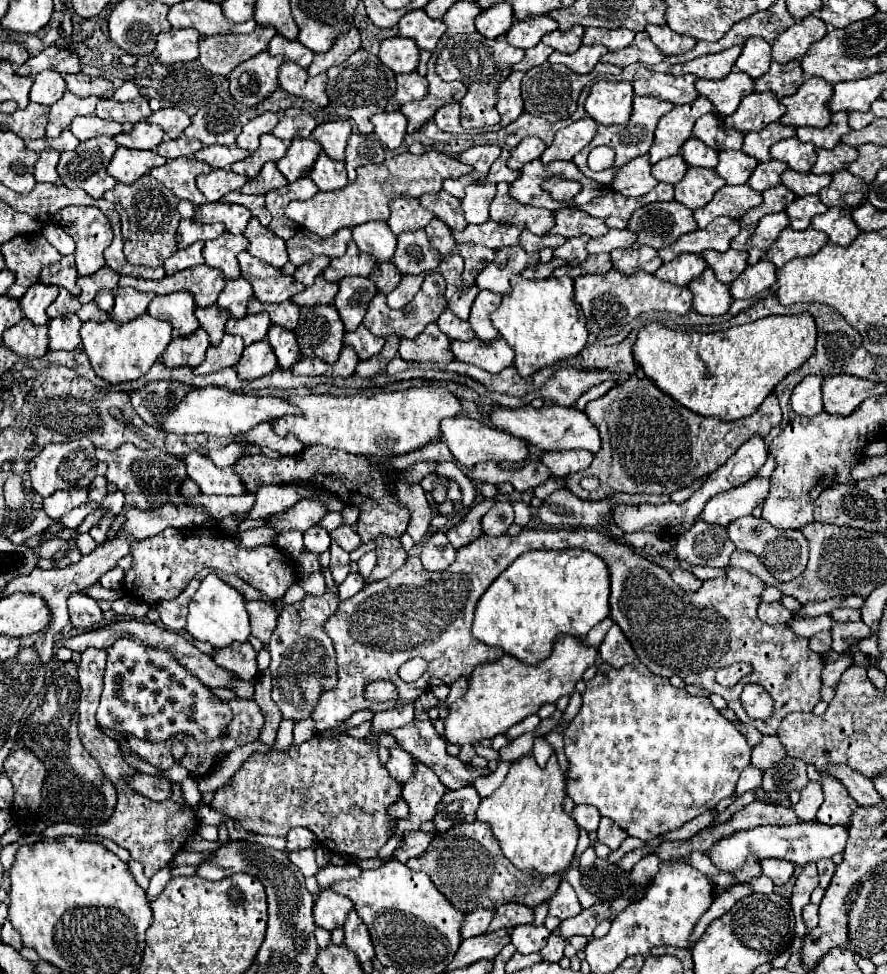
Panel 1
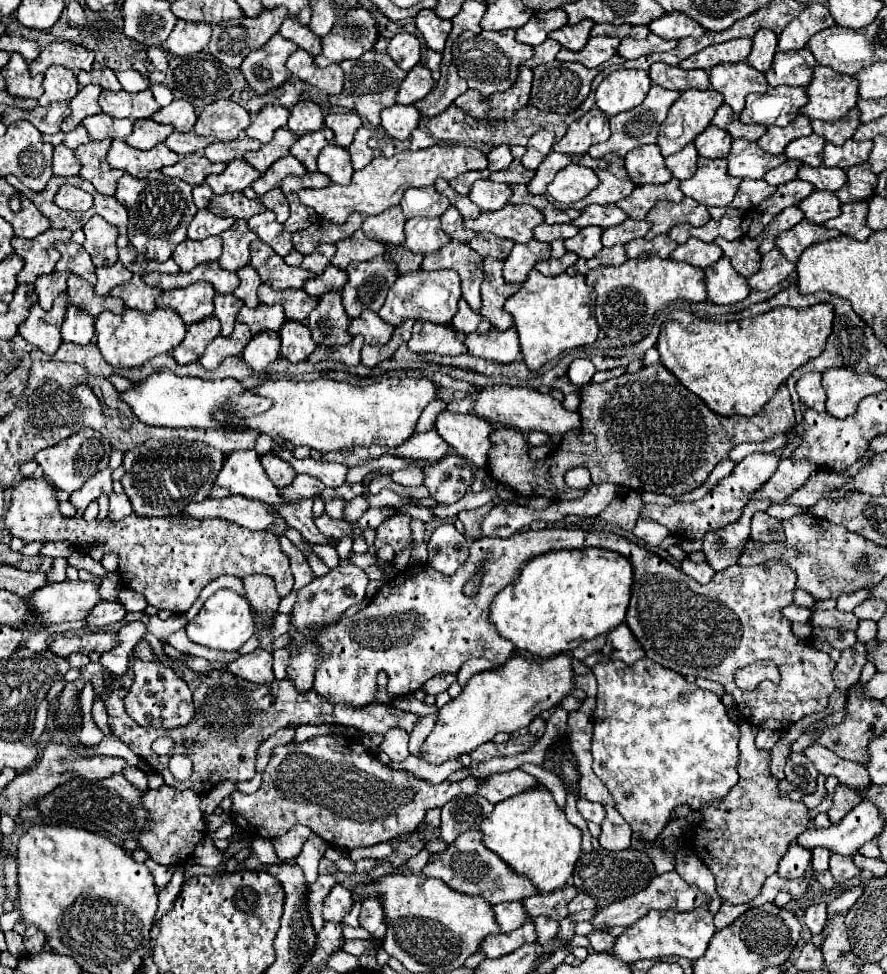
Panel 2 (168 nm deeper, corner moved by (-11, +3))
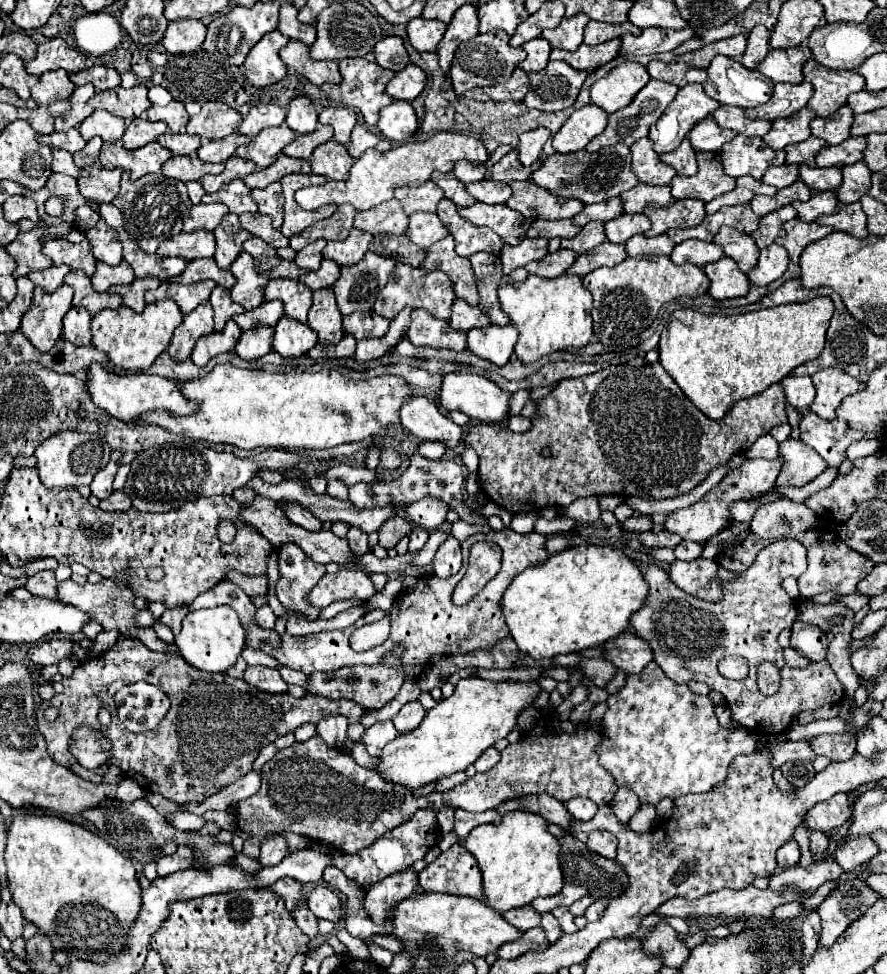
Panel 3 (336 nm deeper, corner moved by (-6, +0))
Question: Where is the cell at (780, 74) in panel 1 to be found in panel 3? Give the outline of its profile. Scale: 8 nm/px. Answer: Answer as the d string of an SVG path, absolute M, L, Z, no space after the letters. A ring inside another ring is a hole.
M797 45L793 49L771 49L769 55L759 63L757 71L769 77L773 83L801 83L803 81L803 63L811 57L809 47Z

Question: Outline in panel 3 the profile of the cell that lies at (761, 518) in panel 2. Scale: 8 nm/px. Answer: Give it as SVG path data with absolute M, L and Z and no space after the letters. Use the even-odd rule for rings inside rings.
M779 499L757 507L751 521L751 531L759 537L781 539L787 535L797 535L809 529L816 529L822 520L805 503L795 503L789 499Z

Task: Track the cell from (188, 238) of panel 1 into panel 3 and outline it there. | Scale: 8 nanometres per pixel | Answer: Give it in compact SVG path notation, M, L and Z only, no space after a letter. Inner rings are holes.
M199 203L199 205L193 205L189 217L185 219L183 231L187 231L187 233L191 233L195 229L213 231L221 223L225 213L227 213L227 207L223 207L223 203L213 203L213 205Z

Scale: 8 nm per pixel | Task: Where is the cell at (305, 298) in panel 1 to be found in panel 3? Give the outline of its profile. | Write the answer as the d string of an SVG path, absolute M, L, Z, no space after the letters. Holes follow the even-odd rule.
M323 259L321 267L317 271L309 271L299 277L301 283L305 283L311 291L323 289L323 287L333 287L333 283L339 279L339 265L331 259Z

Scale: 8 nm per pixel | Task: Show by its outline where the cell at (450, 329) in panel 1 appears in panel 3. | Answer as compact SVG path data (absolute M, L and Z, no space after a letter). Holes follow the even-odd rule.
M455 299L451 307L451 319L449 325L455 331L469 331L471 327L487 327L491 319L475 305L467 305L463 299Z

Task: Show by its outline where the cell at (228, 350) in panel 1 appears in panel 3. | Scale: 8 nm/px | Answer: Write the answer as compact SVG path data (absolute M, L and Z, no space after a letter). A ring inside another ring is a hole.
M229 319L227 325L223 327L223 331L209 333L209 335L205 335L205 337L201 337L197 341L197 345L195 345L193 353L191 353L191 361L197 367L205 367L209 363L209 359L213 359L215 355L231 351L239 337L241 337L239 325L233 319Z

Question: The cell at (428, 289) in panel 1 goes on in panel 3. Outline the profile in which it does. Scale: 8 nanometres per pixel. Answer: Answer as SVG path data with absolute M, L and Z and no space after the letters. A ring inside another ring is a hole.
M395 263L395 271L387 281L387 285L383 287L383 291L377 295L373 311L385 319L393 319L405 307L411 309L423 307L425 311L429 311L439 319L449 319L453 299L455 299L453 283L443 271L425 271L423 267L407 267L403 263Z

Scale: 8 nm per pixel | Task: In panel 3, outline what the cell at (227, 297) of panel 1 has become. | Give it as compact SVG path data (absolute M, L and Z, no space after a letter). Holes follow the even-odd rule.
M241 251L231 263L231 273L237 277L237 283L231 289L233 301L243 305L243 309L259 307L263 303L263 287L269 283L269 279L255 271L253 257L247 251Z

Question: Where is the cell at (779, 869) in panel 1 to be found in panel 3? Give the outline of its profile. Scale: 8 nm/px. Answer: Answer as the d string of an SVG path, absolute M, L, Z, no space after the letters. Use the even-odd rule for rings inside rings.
M795 839L787 841L787 843L785 843L783 847L779 847L779 851L777 851L777 863L779 863L781 869L795 867L795 865L799 863L799 857L801 857L801 853L799 853L799 845L797 845Z

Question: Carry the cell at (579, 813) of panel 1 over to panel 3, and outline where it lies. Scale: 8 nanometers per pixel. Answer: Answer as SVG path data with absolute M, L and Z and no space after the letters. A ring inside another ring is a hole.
M575 797L575 799L569 799L565 803L567 811L577 819L577 821L589 821L593 819L593 815L597 813L597 805L591 803L589 799L583 799L583 797Z

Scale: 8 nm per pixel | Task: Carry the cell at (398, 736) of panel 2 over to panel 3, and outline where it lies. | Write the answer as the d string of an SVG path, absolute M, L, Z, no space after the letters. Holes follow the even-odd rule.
M383 721L383 723L375 723L373 727L365 729L365 733L363 733L363 737L361 737L361 743L365 745L365 749L367 749L369 755L377 757L377 755L381 755L381 749L383 749L389 741L395 739L395 735L397 735L397 733L395 733L393 723L391 723L391 721Z

